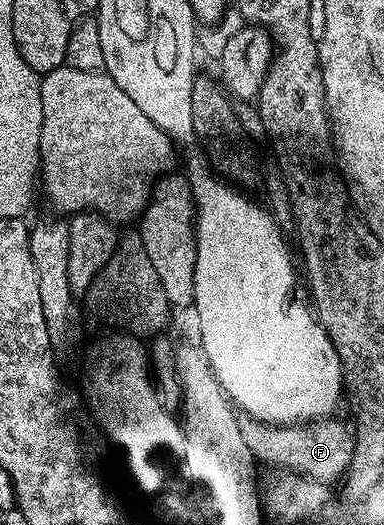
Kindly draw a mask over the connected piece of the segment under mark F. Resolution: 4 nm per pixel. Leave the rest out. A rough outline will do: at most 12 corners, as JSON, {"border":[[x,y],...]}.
{"border":[[242,420],[255,461],[332,484],[355,450],[336,421]]}

